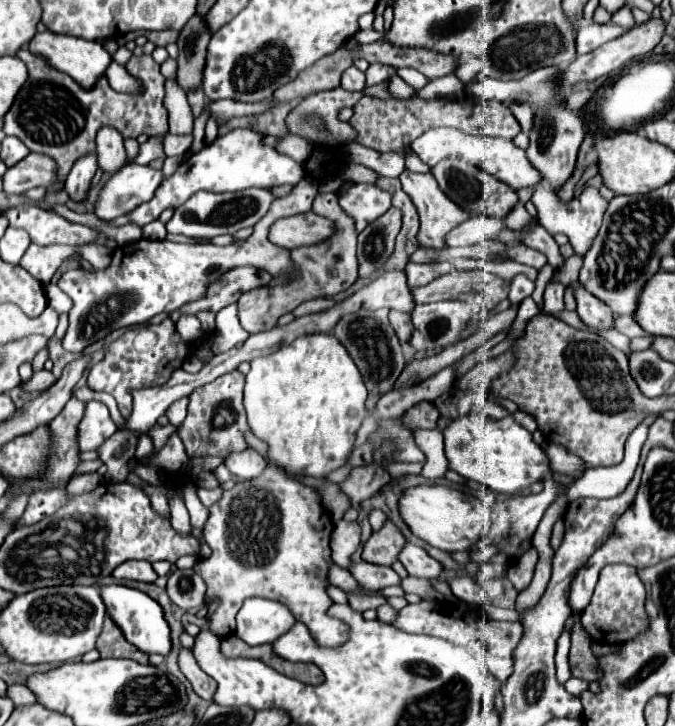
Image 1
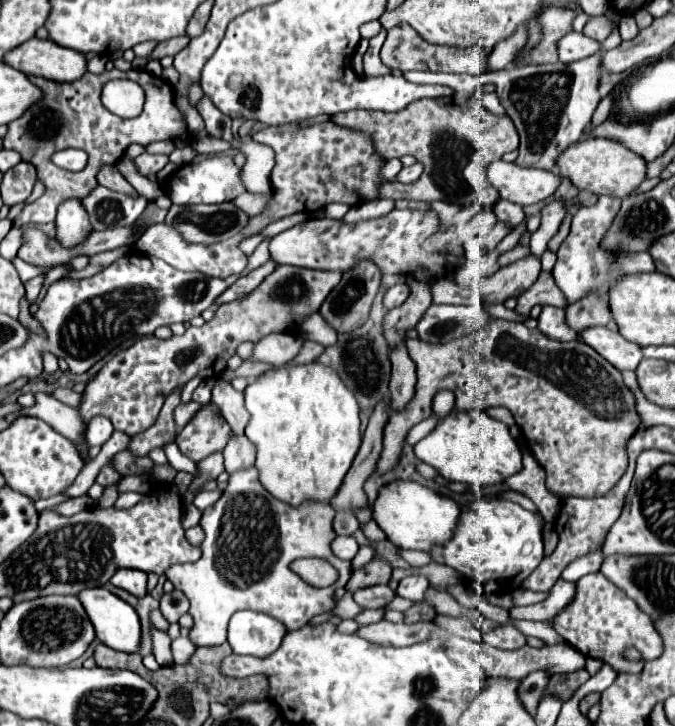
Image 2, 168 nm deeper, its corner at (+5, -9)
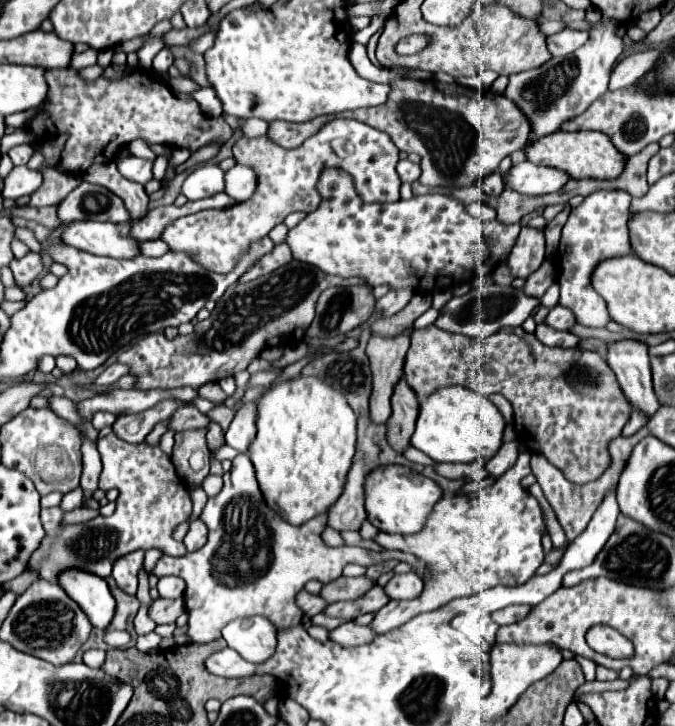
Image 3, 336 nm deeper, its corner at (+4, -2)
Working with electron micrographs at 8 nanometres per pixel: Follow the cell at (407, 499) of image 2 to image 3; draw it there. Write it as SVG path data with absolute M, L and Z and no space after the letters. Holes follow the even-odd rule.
M402 465L378 467L366 479L366 513L378 531L414 535L422 531L434 505L442 499L442 489L428 477Z

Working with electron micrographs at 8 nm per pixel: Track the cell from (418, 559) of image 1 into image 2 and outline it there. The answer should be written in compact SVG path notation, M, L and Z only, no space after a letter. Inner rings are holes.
M407 576L397 586L397 596L407 598L411 602L421 602L425 590L429 588L429 580L425 576Z

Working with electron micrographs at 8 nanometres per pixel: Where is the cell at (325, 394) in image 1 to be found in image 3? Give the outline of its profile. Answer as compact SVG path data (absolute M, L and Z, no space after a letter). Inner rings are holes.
M300 375L268 387L256 409L258 435L248 455L266 503L292 525L328 511L342 493L356 447L356 415L346 397L318 377Z

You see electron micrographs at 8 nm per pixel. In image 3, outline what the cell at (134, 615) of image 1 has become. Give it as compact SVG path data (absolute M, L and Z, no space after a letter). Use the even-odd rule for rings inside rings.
M64 571L58 577L62 589L80 605L90 623L98 629L108 629L114 619L116 599L108 589L108 583L86 571Z

